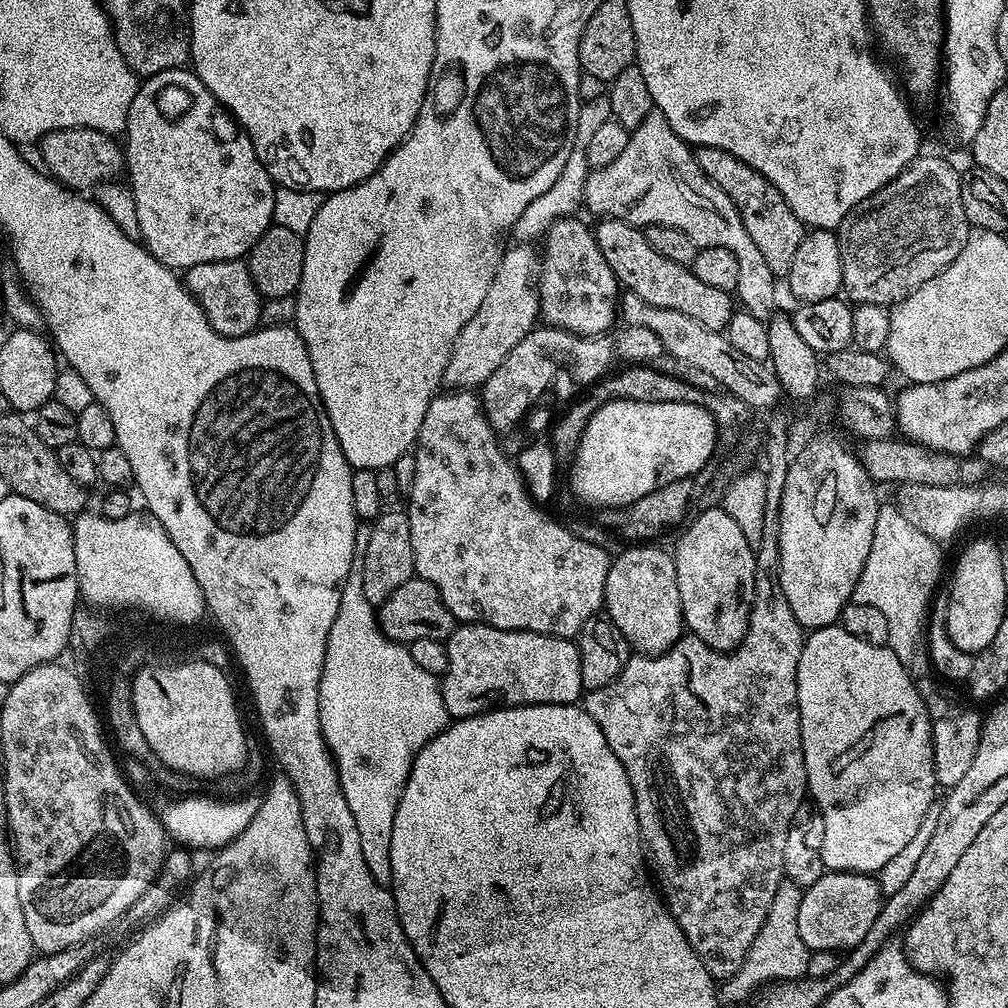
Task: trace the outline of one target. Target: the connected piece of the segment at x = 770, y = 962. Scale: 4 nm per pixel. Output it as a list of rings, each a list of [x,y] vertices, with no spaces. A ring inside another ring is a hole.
[[[787,882],[781,883],[780,889],[774,894],[774,902],[770,906],[770,914],[766,914],[766,922],[762,922],[762,930],[758,930],[758,938],[750,946],[742,966],[735,976],[723,981],[718,988],[718,996],[721,1001],[728,1004],[740,1004],[751,992],[759,993],[769,982],[779,982],[782,980],[798,980],[808,976],[809,948],[802,942],[801,935],[798,934],[798,908],[802,903],[803,891],[797,884]]]

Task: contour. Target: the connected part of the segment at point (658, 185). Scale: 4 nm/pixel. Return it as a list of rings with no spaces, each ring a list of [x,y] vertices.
[[[653,110],[646,114],[645,120],[630,132],[626,142],[626,150],[610,162],[610,166],[593,168],[589,171],[585,182],[584,203],[585,209],[593,212],[593,217],[621,220],[627,224],[635,224],[643,230],[652,224],[658,226],[674,226],[674,230],[683,230],[689,238],[694,238],[697,249],[710,246],[722,246],[722,250],[730,250],[734,258],[738,258],[738,286],[735,295],[740,296],[743,311],[754,314],[754,318],[762,321],[772,319],[776,308],[776,284],[778,277],[770,270],[766,257],[754,246],[746,226],[742,222],[742,214],[734,206],[728,195],[715,184],[698,166],[695,151],[666,122],[660,112]]]

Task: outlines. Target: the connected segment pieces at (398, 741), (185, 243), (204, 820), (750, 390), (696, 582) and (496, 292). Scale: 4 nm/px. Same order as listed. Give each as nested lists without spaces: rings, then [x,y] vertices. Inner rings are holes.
[[[368,522],[357,523],[356,533],[354,534],[354,554],[350,562],[350,574],[344,583],[342,590],[342,598],[338,602],[338,614],[334,614],[334,626],[330,626],[330,634],[326,642],[326,658],[322,666],[322,674],[320,675],[320,729],[324,735],[324,741],[328,744],[328,750],[332,754],[332,759],[336,762],[336,769],[340,775],[340,793],[346,798],[346,802],[351,806],[350,814],[354,814],[354,822],[357,829],[360,829],[360,820],[364,820],[364,832],[370,830],[370,818],[374,816],[374,800],[376,798],[397,798],[396,797],[396,780],[401,780],[404,784],[408,781],[408,775],[398,772],[394,768],[394,764],[390,762],[392,756],[416,756],[422,750],[422,746],[426,746],[426,742],[430,742],[439,732],[443,732],[450,723],[450,717],[444,699],[442,698],[442,690],[440,689],[440,680],[437,677],[426,674],[426,670],[422,670],[422,666],[418,666],[418,662],[414,662],[414,658],[410,658],[407,647],[397,644],[396,641],[388,639],[382,629],[378,619],[377,609],[366,598],[366,590],[362,590],[362,566],[364,565],[364,551],[366,550],[366,542],[370,542],[370,534],[372,533],[372,525]]]
[[[187,67],[171,68],[147,77],[130,102],[126,129],[126,177],[138,210],[139,239],[148,253],[173,270],[187,270],[202,262],[247,257],[274,221],[277,185],[262,166],[244,129],[232,119],[215,94]]]
[[[131,758],[125,759],[125,761],[122,764],[122,771],[128,783],[138,786],[138,788],[140,784],[139,791],[141,793],[149,792],[152,795],[150,807],[164,827],[167,839],[169,841],[176,840],[172,842],[181,848],[189,850],[224,848],[231,840],[236,840],[238,834],[242,834],[242,830],[246,830],[246,826],[250,826],[254,814],[258,814],[261,797],[259,795],[252,796],[256,794],[245,794],[239,798],[213,798],[211,795],[205,794],[205,796],[184,796],[181,800],[171,800],[166,793],[160,792],[148,766]]]
[[[625,291],[618,300],[618,316],[627,326],[643,326],[651,330],[662,342],[665,353],[684,364],[689,364],[696,372],[717,380],[723,391],[736,395],[749,409],[768,408],[772,410],[782,397],[782,389],[775,372],[765,361],[746,358],[734,346],[730,346],[724,332],[715,332],[702,322],[694,322],[687,314],[678,314],[678,310],[666,310],[663,306],[652,306],[650,302],[642,302],[638,294]],[[776,404],[776,405],[775,405]]]
[[[723,507],[695,513],[694,520],[692,525],[689,523],[679,533],[680,541],[672,552],[674,570],[678,574],[678,598],[684,615],[684,627],[691,635],[702,638],[702,642],[716,652],[730,652],[741,644],[748,629],[754,594],[754,545],[746,542],[746,534],[742,534],[738,522],[734,522],[734,518],[730,518]]]
[[[513,243],[504,253],[498,266],[498,274],[494,274],[494,282],[490,282],[490,290],[486,290],[486,299],[482,306],[476,308],[474,318],[462,326],[462,334],[452,343],[452,353],[444,367],[443,383],[452,390],[476,390],[486,383],[490,374],[506,362],[506,354],[526,338],[526,334],[537,327],[540,316],[540,293],[538,291],[538,252],[531,243]]]

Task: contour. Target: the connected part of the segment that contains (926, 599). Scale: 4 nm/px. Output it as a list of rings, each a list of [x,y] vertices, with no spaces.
[[[881,507],[878,522],[874,522],[874,542],[870,542],[866,566],[852,595],[855,603],[882,610],[886,622],[894,630],[890,637],[892,653],[907,669],[913,667],[911,661],[922,640],[926,613],[938,588],[940,549],[941,545],[914,526],[898,507]]]

